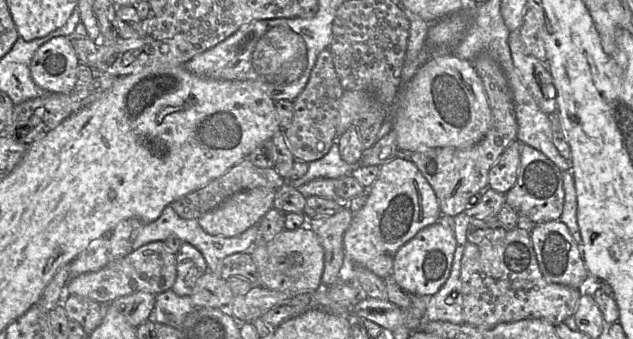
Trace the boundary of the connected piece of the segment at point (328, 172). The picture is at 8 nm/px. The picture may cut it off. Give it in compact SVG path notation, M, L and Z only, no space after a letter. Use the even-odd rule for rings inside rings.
M334 142L326 155L322 158L309 163L307 173L294 183L306 184L318 178L327 178L336 180L342 176L348 175L358 164L349 164L340 156L338 142Z

